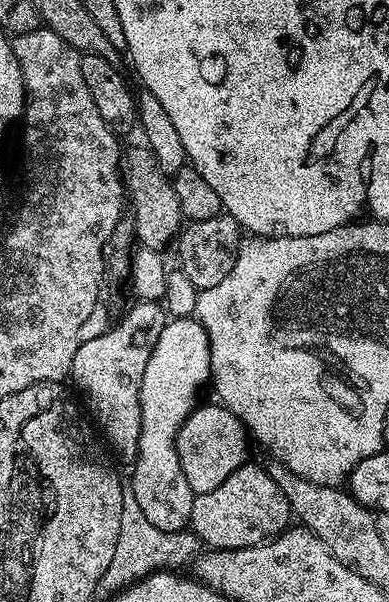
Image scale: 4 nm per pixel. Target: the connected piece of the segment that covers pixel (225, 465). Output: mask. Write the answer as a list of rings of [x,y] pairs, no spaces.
[[[198,404],[193,414],[182,423],[180,431],[177,432],[179,463],[194,494],[215,491],[215,487],[219,487],[219,483],[223,483],[227,475],[231,475],[239,466],[246,464],[248,457],[245,456],[249,453],[249,445],[251,446],[247,430],[240,419],[224,405],[212,404]]]

